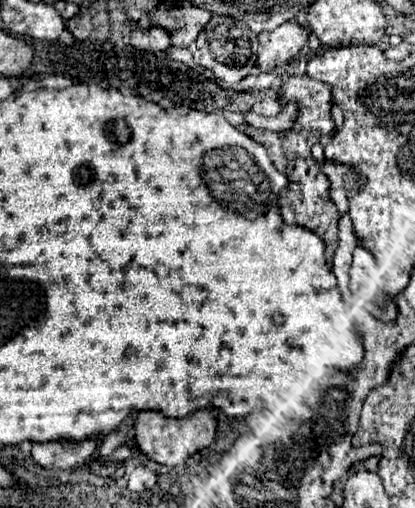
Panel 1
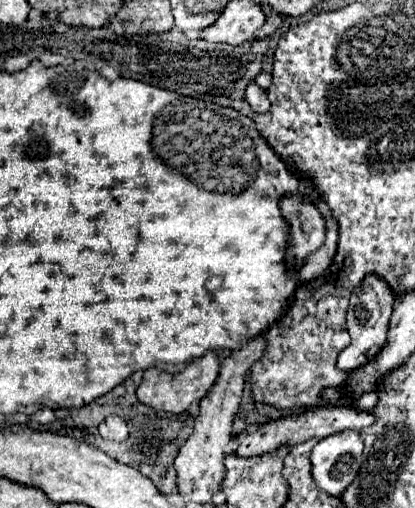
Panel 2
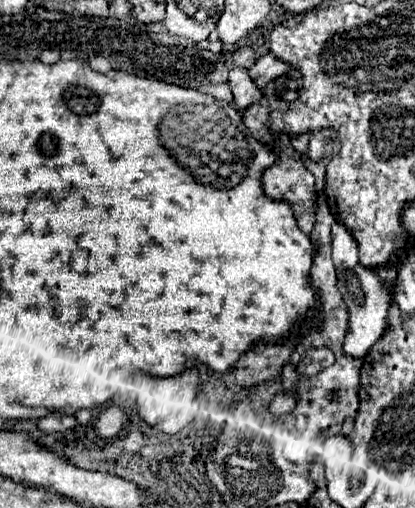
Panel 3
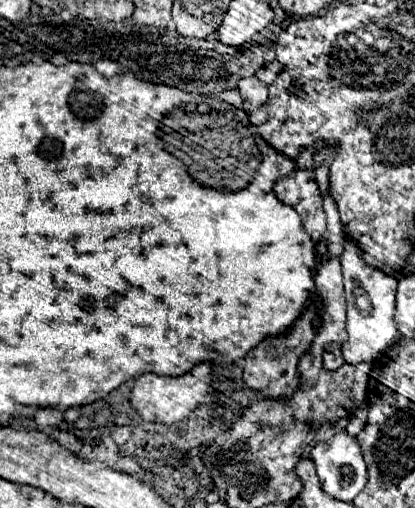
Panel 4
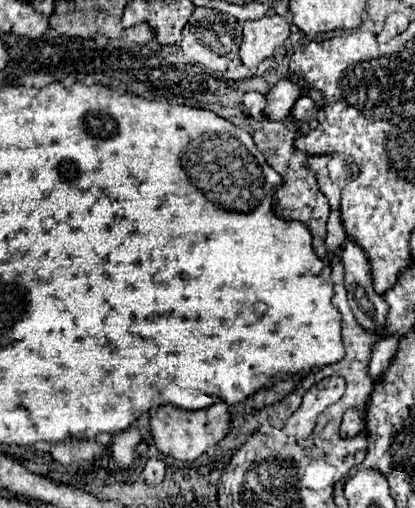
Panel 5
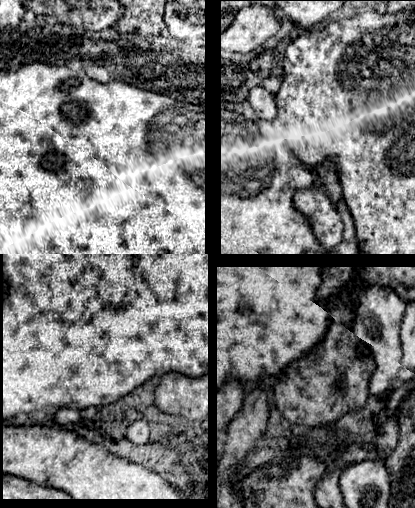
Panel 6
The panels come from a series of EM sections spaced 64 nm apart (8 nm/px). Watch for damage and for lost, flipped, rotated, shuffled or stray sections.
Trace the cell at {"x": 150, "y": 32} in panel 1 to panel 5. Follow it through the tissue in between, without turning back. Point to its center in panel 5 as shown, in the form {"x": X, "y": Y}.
{"x": 94, "y": 16}

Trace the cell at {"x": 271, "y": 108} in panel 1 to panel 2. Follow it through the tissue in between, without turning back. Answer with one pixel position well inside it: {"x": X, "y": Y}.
{"x": 260, "y": 103}

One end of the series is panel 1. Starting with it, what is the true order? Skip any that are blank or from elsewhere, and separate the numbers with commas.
1, 5, 3, 4, 6, 2

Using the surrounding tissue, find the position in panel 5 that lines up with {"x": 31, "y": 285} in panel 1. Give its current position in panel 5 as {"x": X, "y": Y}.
{"x": 23, "y": 281}

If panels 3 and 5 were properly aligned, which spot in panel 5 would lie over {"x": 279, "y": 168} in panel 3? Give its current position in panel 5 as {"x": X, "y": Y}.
{"x": 294, "y": 194}

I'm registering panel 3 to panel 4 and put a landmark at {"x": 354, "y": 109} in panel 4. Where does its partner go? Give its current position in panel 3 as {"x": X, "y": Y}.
{"x": 347, "y": 107}

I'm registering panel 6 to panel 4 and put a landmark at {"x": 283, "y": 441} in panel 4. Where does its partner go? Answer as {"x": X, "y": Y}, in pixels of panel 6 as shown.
{"x": 309, "y": 466}

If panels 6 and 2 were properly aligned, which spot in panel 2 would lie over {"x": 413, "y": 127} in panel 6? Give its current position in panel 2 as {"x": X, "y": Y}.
{"x": 396, "y": 121}

